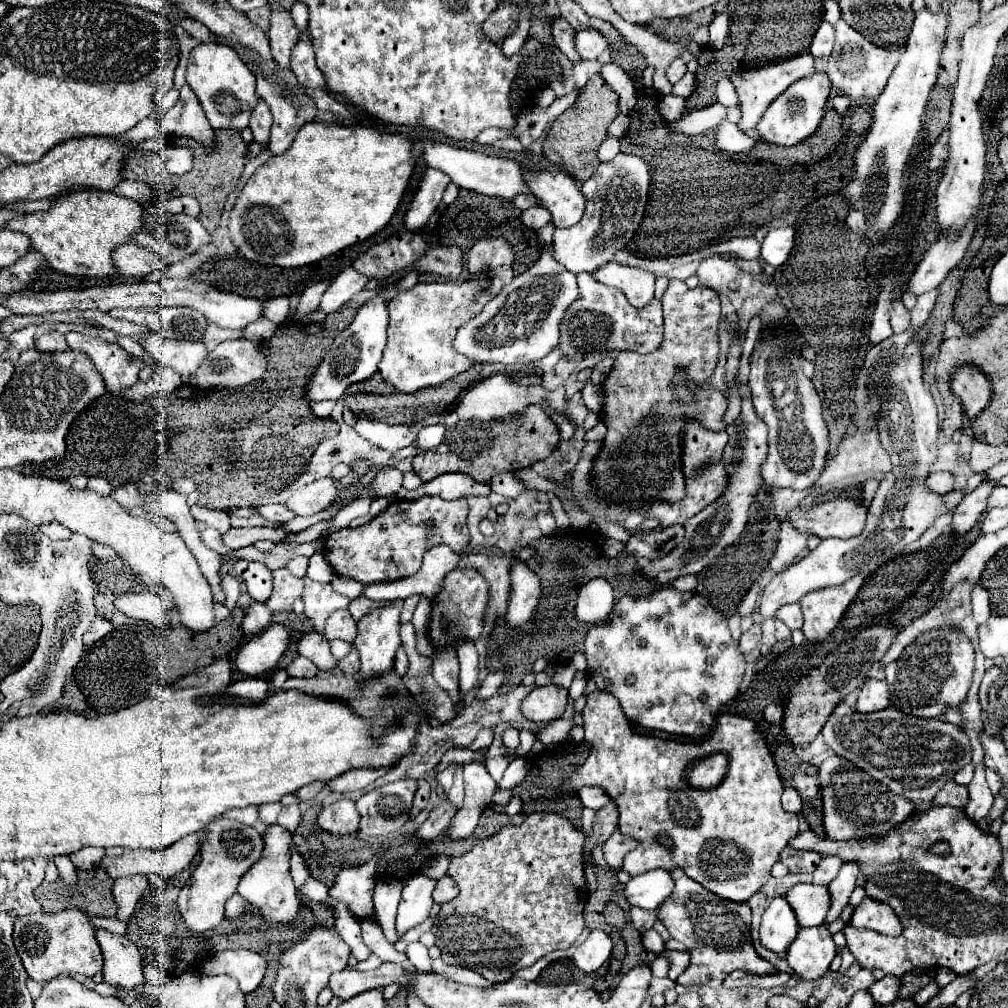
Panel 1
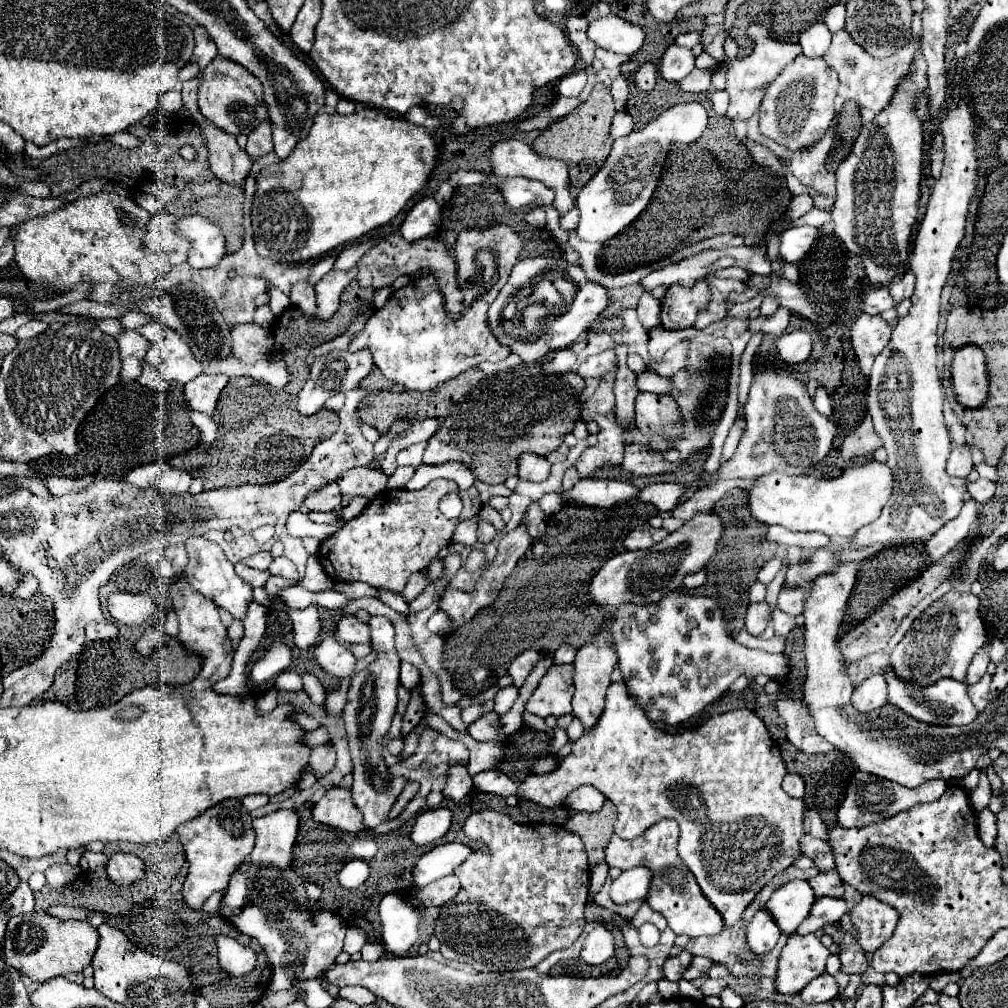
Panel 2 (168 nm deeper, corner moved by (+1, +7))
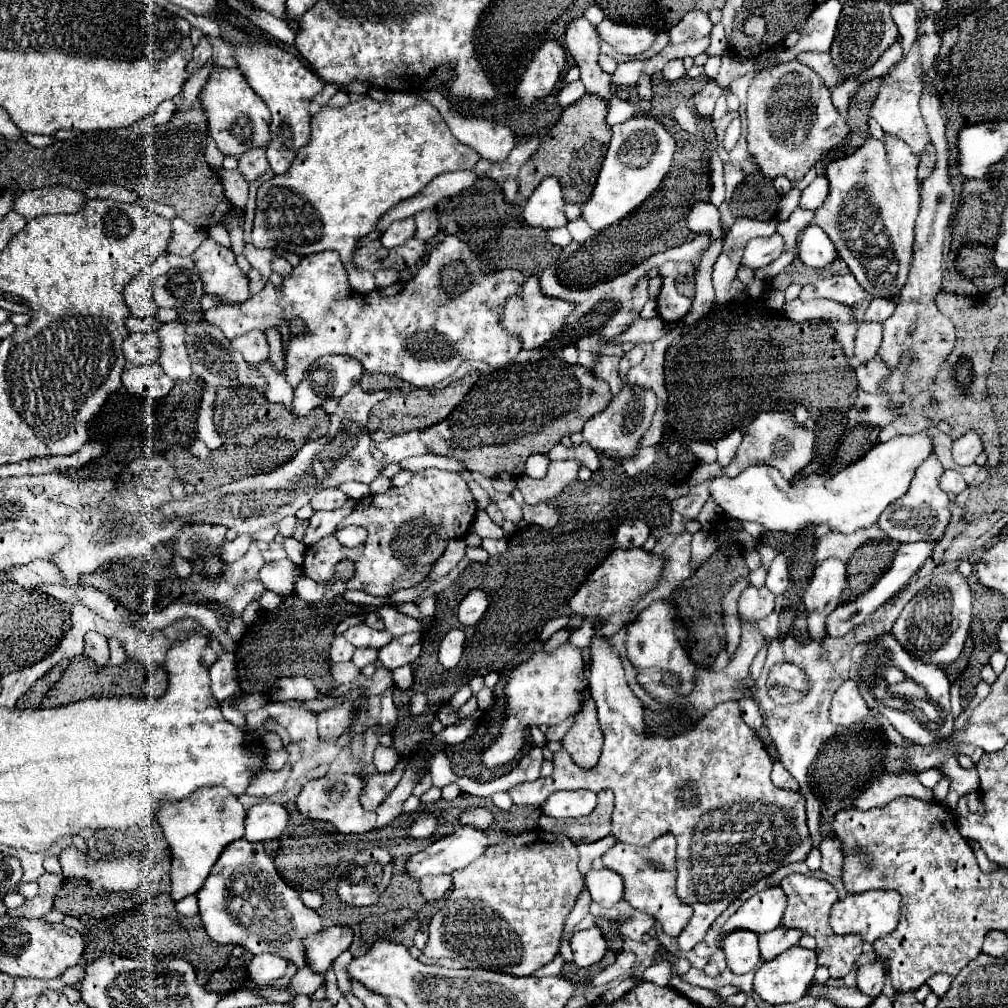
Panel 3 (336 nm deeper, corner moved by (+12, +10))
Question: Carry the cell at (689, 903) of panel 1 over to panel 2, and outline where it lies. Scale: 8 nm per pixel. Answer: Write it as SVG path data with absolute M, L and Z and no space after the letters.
M662 820L658 824L654 824L652 828L648 828L642 836L634 838L634 840L624 840L620 836L612 836L608 848L606 848L606 862L614 868L634 868L634 866L644 866L644 868L650 868L652 870L652 884L650 884L650 890L648 890L648 896L646 896L646 902L650 904L652 910L660 912L666 920L668 920L668 926L680 936L688 936L688 938L696 938L696 936L708 936L708 934L718 934L722 932L722 916L718 914L718 910L714 910L712 904L708 904L706 896L702 894L700 886L696 884L696 878L692 876L692 872L688 870L688 866L680 860L678 856L678 850L676 850L676 844L678 844L678 824L676 820Z

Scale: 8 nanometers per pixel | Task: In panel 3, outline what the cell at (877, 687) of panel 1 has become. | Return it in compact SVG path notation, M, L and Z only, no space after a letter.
M847 679L839 689L835 699L831 701L831 723L835 725L853 725L865 719L871 709L859 693L859 687L853 679Z

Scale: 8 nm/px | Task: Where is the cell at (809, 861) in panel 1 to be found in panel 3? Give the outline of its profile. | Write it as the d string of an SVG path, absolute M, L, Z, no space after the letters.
M823 837L817 849L821 853L821 871L833 877L841 877L841 861L843 861L841 843L833 837Z

